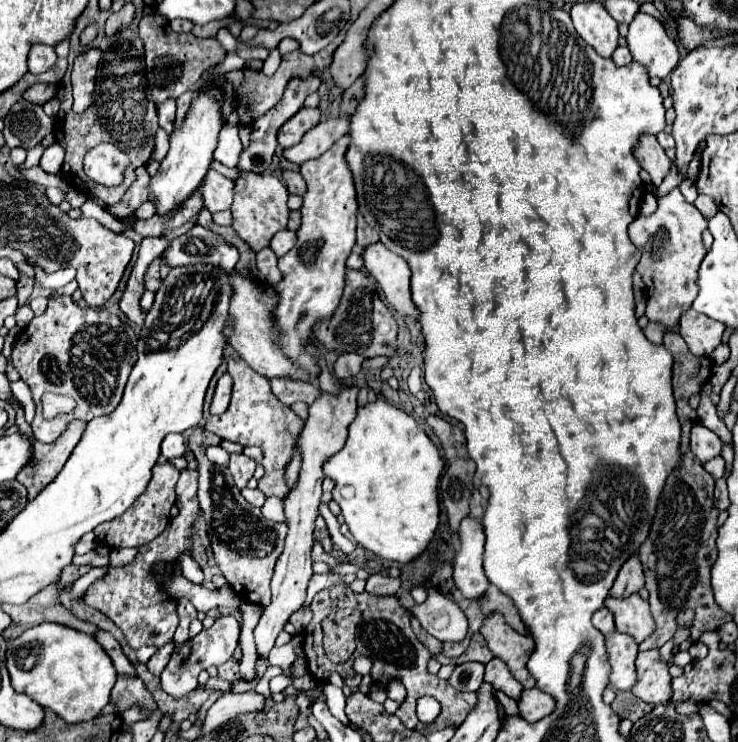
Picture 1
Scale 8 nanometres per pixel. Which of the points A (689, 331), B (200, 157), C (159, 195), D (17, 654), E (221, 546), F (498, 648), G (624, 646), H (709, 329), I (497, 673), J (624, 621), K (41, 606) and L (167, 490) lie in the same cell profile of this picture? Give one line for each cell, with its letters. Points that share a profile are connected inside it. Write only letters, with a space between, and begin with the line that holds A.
A H
B C
D
E
F
G
I
J
K
L

